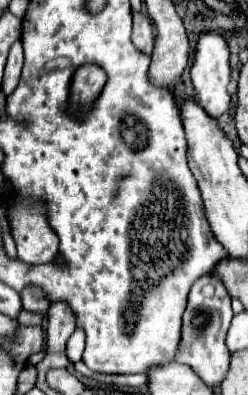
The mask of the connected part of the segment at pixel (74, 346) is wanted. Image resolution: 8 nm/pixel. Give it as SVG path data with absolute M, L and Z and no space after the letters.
M74 331L72 337L66 343L66 355L70 359L70 363L78 363L82 359L82 351L84 351L84 331Z

